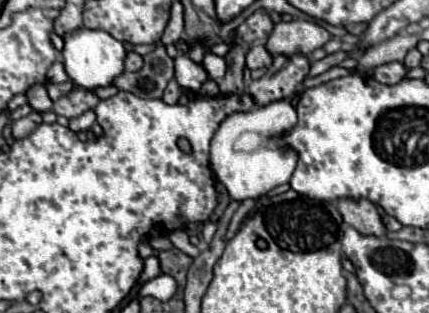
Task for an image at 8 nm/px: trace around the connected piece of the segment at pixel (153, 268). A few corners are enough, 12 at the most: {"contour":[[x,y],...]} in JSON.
{"contour":[[157,255],[145,259],[141,281],[161,275]]}

